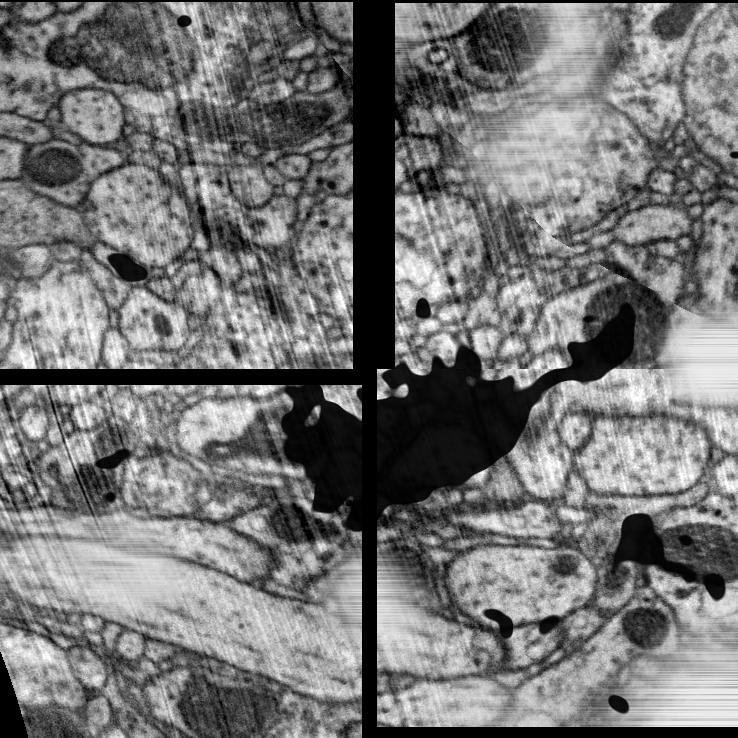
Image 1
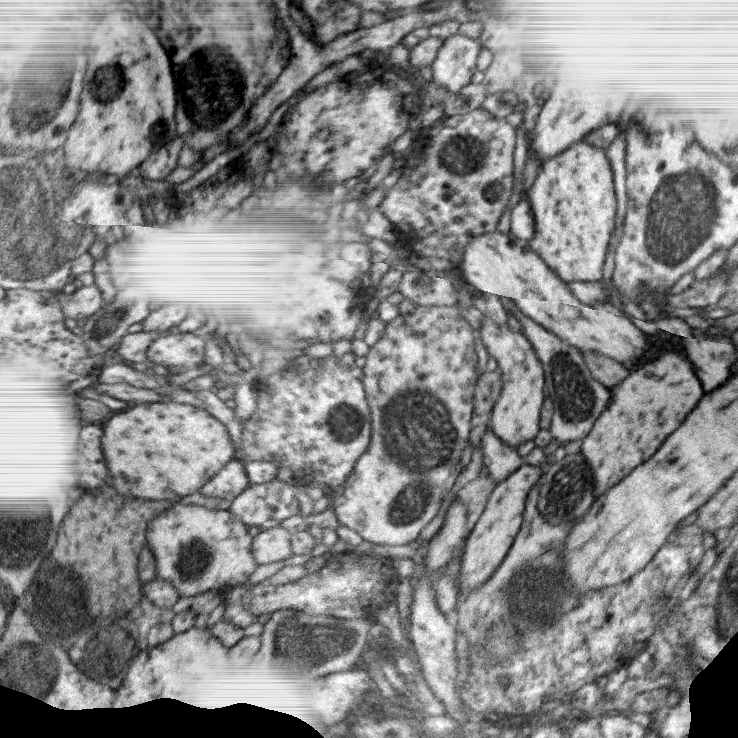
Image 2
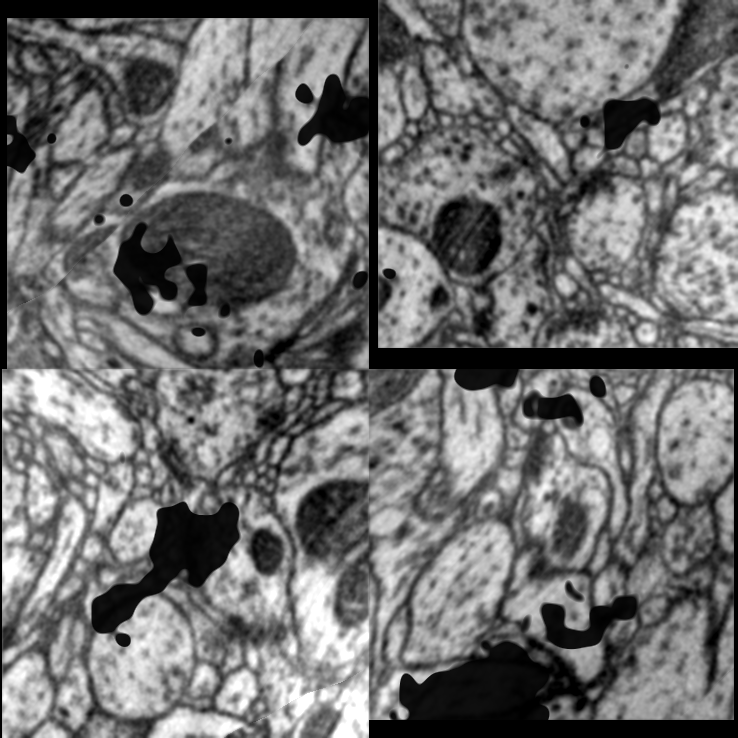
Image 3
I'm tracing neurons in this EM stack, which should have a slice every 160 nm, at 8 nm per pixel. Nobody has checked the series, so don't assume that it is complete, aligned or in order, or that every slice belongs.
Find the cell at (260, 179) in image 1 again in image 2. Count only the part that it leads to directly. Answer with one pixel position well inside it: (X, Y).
(180, 352)

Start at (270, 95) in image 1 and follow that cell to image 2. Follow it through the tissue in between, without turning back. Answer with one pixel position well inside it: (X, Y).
(84, 303)

